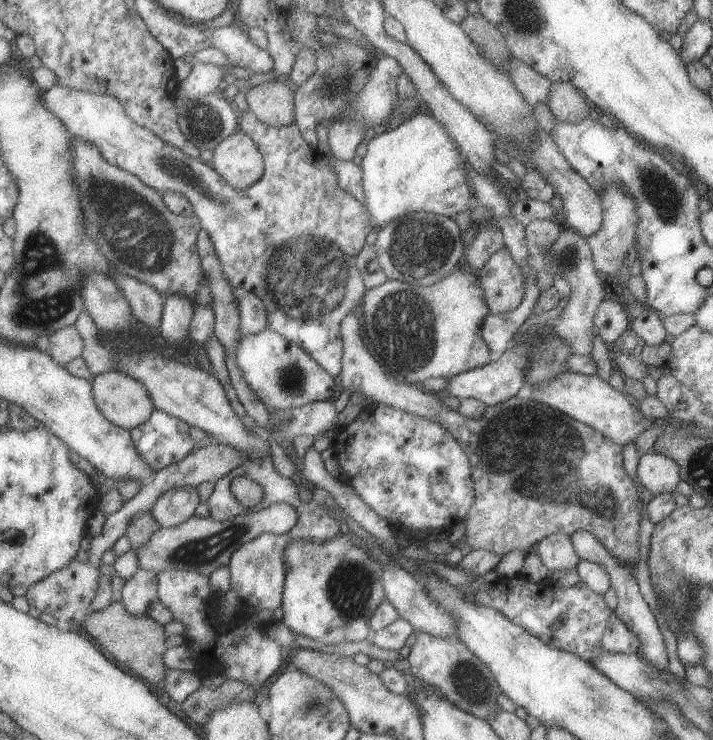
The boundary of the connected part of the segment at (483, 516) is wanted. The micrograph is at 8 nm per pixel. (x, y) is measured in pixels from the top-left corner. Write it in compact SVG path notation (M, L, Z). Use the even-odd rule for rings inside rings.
M352 311L351 314L348 314L342 322L342 337L343 337L343 342L344 342L344 363L343 363L343 370L342 374L340 376L341 380L340 382L342 383L342 386L345 386L347 390L350 390L350 392L359 392L365 400L369 401L369 398L373 398L375 400L376 404L381 404L381 405L389 405L401 410L404 410L405 412L408 413L413 413L415 416L420 416L432 421L437 421L439 424L442 424L453 436L459 436L459 444L463 444L463 449L467 448L467 456L471 456L471 476L475 476L475 483L474 483L474 503L471 505L470 511L466 514L466 518L463 520L462 524L459 526L456 534L459 534L460 536L463 536L466 544L467 544L467 550L477 550L481 549L487 552L492 552L495 553L497 556L505 556L509 551L523 551L525 553L529 553L534 547L535 544L537 544L541 539L544 539L547 535L553 534L553 533L558 533L562 532L565 533L566 535L570 535L572 532L575 532L576 530L584 530L587 532L590 532L597 538L597 540L607 549L607 552L619 563L622 564L624 567L628 569L630 572L630 575L633 577L635 574L635 564L637 563L639 559L639 535L638 535L638 530L639 530L639 514L641 514L641 510L643 510L643 504L641 503L641 498L639 497L639 490L637 490L637 485L635 485L635 482L625 473L625 470L623 469L623 462L621 461L621 456L622 456L622 446L620 444L615 444L612 442L612 440L609 440L606 436L603 436L599 431L596 431L594 428L591 428L587 426L586 424L583 424L582 422L576 421L575 419L572 419L570 416L564 415L562 412L559 412L558 410L555 410L554 408L549 408L547 405L544 405L543 403L538 403L537 401L529 400L526 397L523 396L523 394L520 395L515 395L514 397L508 398L507 400L504 400L501 402L501 404L497 403L496 405L491 405L488 406L485 409L485 412L479 417L479 418L471 418L471 417L466 417L463 416L462 413L460 413L458 410L450 410L443 404L443 400L437 396L437 394L434 394L433 391L425 389L423 385L418 385L417 383L409 384L409 382L397 382L391 374L387 374L387 370L383 368L383 364L381 362L377 362L373 356L371 356L371 352L367 350L367 346L365 346L365 342L363 342L363 336L361 336L361 322L359 322L359 318L353 314L353 312L357 311Z

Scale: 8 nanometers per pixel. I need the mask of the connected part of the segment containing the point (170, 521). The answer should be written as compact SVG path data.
M185 487L162 494L150 511L162 527L176 527L189 520L200 504L199 489Z

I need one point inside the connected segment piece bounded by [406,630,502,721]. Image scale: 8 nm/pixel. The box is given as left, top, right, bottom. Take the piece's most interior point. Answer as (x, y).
(445, 662)

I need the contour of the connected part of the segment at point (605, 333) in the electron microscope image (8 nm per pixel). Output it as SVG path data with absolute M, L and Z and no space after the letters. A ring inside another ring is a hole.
M603 299L594 314L594 326L605 344L613 343L621 333L629 328L630 319L627 311L610 299Z

